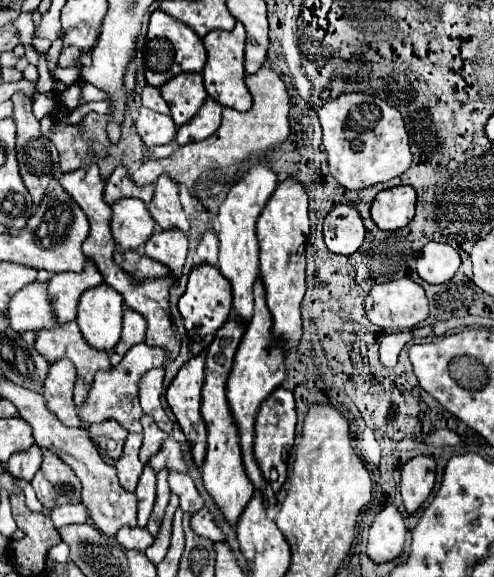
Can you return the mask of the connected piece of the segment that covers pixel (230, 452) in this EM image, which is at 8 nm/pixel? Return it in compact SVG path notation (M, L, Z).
M230 316L218 330L208 346L208 356L206 356L206 378L202 386L202 418L208 428L208 446L206 446L206 458L202 462L202 478L204 486L226 516L226 520L236 526L240 512L244 506L250 502L254 494L254 486L246 476L246 470L242 466L242 454L240 454L240 438L238 438L238 426L232 418L228 400L226 400L226 380L232 370L234 354L240 344L240 338L246 330L246 324L240 322L240 318Z

